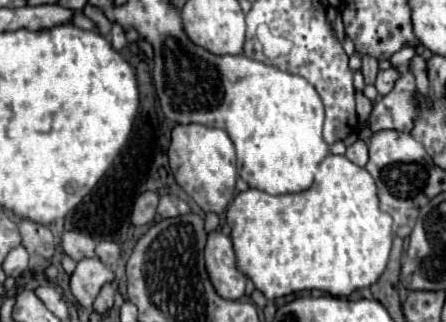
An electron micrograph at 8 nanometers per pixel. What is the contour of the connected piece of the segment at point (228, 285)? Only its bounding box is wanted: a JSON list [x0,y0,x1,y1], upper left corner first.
[205,231,245,301]

